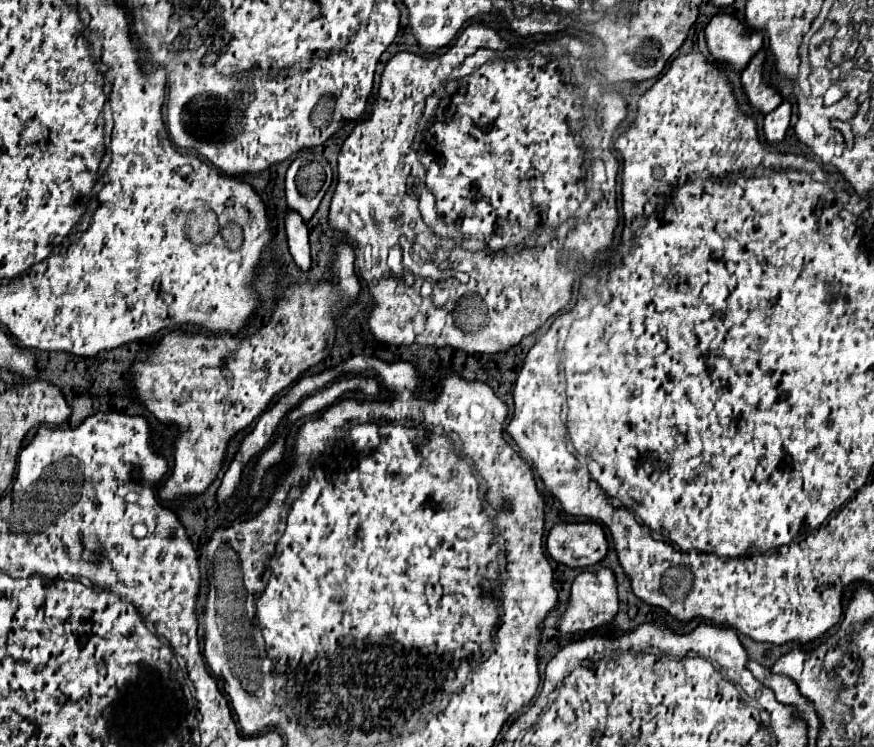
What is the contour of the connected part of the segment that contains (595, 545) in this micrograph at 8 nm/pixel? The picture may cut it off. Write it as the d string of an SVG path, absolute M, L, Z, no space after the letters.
M558 523L548 531L546 553L568 567L590 567L604 559L608 541L604 529L594 523Z

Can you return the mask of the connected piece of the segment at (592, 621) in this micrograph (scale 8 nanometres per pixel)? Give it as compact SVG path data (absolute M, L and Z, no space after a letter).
M606 567L598 571L584 571L572 581L568 607L556 625L560 633L578 633L578 631L592 631L600 625L610 625L614 615L618 613L618 593L616 593L616 579L614 573Z

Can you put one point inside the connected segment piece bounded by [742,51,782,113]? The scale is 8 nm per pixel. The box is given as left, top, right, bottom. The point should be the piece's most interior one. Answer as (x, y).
(762, 96)

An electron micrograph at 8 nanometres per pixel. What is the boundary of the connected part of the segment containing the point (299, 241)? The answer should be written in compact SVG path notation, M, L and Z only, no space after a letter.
M286 211L286 237L288 237L288 245L290 245L290 253L296 261L296 265L302 271L310 269L310 245L308 245L308 227L306 223L300 219L300 215L296 215L296 211Z

